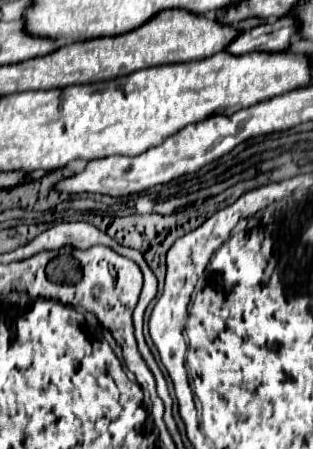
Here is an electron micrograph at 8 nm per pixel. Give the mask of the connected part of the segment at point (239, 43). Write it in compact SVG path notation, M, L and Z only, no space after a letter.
M285 16L279 18L271 24L263 24L257 26L249 32L239 34L235 40L229 42L227 52L231 54L249 54L253 50L265 50L265 52L273 52L273 50L285 50L289 46L289 38L297 32L297 22L293 16Z

